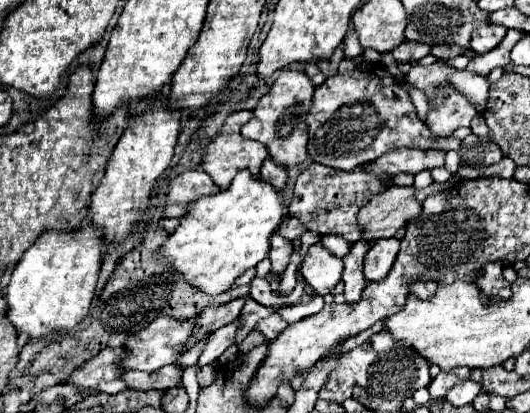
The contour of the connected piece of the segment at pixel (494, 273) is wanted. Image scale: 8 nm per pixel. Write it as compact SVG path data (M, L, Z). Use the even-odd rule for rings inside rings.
M486 263L486 267L482 267L482 275L478 275L478 279L474 279L474 283L486 295L498 295L504 299L508 299L512 295L510 285L502 277L502 263Z

